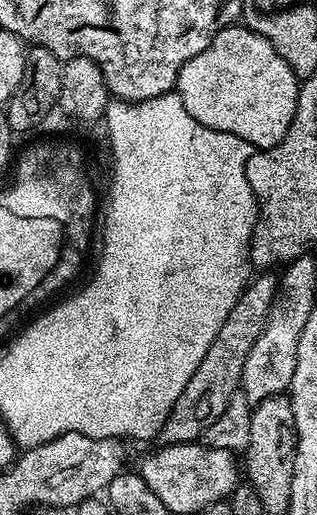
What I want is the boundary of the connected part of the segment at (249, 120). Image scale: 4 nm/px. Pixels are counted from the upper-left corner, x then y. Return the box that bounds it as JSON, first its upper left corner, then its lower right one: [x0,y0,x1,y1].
[175,23,301,149]

